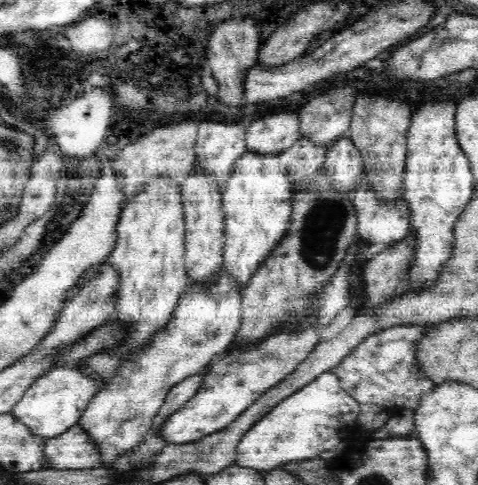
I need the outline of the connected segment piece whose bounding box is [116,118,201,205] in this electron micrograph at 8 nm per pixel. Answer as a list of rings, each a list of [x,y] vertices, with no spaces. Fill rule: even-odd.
[[[186,118],[176,124],[158,126],[119,151],[118,158],[116,158],[116,173],[120,175],[122,191],[126,193],[125,205],[150,178],[173,178],[178,185],[183,186],[185,178],[194,168],[196,159],[194,144],[198,138],[200,123],[194,118]]]

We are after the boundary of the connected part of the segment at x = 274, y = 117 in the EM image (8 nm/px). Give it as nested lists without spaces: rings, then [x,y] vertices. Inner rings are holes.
[[[274,112],[256,122],[252,121],[246,130],[246,150],[256,153],[279,153],[292,146],[300,138],[298,114]]]

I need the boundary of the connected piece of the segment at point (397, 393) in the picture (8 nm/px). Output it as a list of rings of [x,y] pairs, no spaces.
[[[398,325],[367,337],[334,368],[342,390],[360,404],[386,407],[392,416],[398,416],[405,408],[416,410],[422,394],[434,387],[415,357],[414,348],[422,332],[422,325]]]

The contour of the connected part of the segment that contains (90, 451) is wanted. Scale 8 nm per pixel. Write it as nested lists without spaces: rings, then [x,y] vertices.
[[[80,423],[46,442],[46,469],[88,469],[102,465],[102,451]]]

